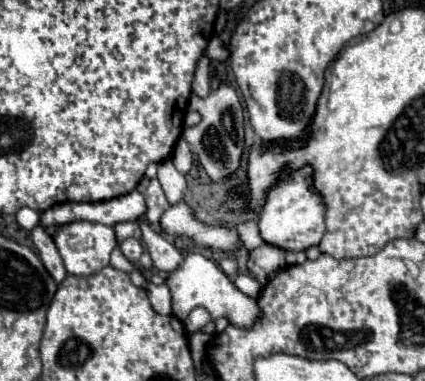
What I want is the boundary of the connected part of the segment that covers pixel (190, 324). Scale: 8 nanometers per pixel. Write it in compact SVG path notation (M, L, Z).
M196 307L190 311L190 315L184 319L184 327L188 333L194 333L194 331L200 331L208 321L210 321L210 313L204 311L202 307Z

